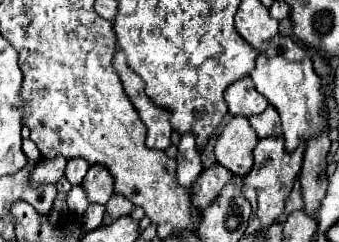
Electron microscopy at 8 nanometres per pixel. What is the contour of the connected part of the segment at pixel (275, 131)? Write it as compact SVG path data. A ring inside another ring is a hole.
M268 105L264 113L260 113L256 117L250 117L250 125L258 133L258 137L270 137L270 135L280 135L282 133L280 117L278 117L278 113L272 105Z

